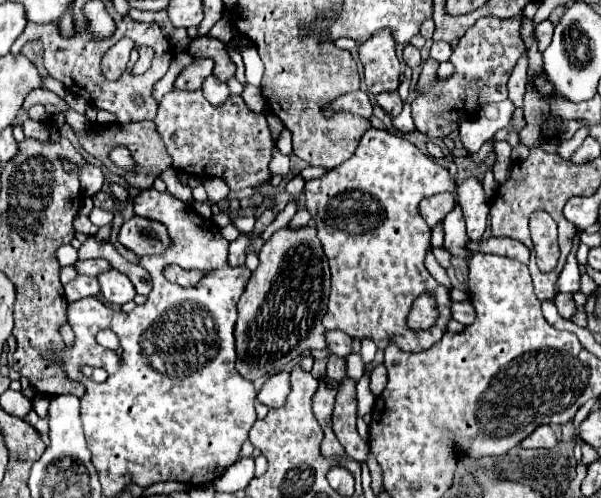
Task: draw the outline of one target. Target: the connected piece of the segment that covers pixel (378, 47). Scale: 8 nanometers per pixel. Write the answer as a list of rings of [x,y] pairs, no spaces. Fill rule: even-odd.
[[[390,29],[376,31],[358,47],[364,65],[364,83],[372,95],[396,91],[400,85],[400,61],[396,57],[396,39]]]

